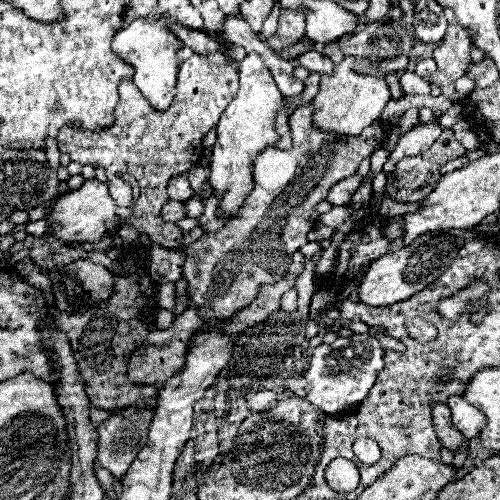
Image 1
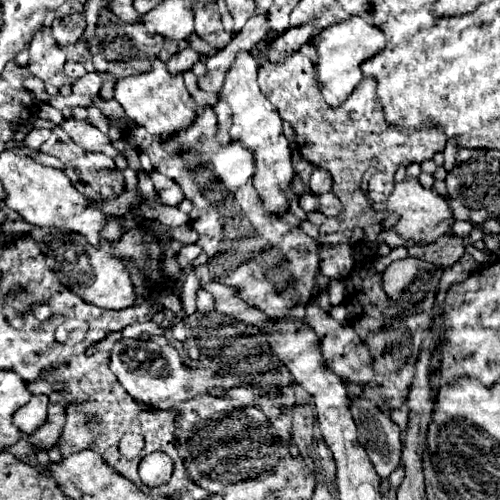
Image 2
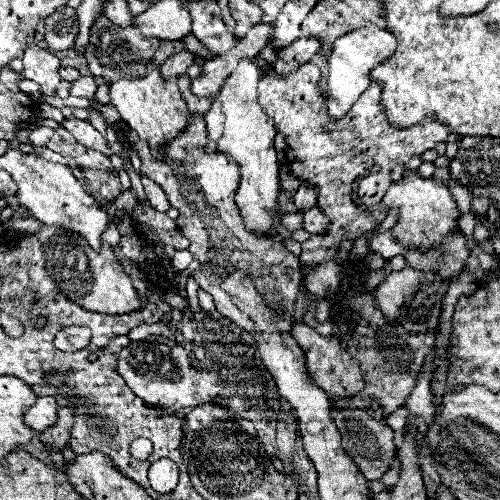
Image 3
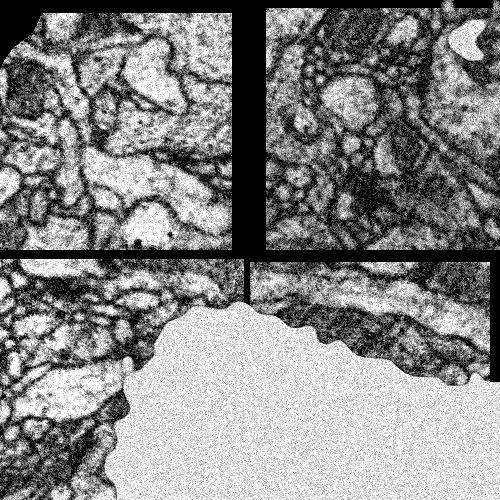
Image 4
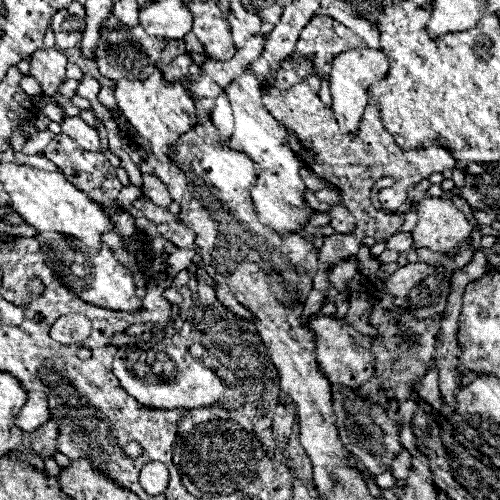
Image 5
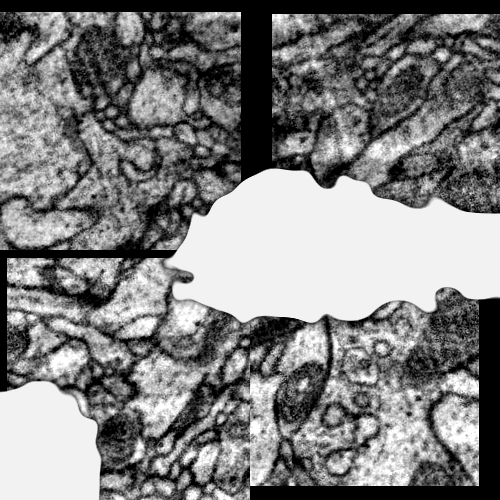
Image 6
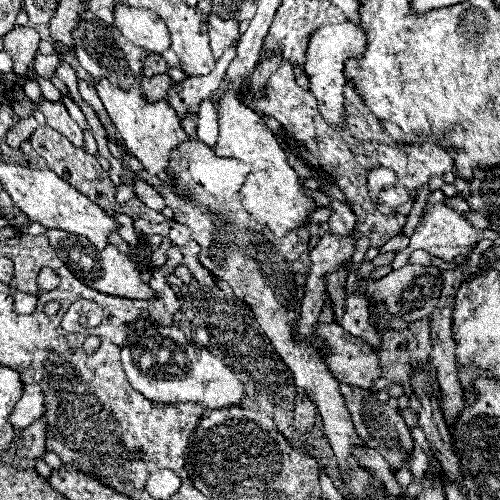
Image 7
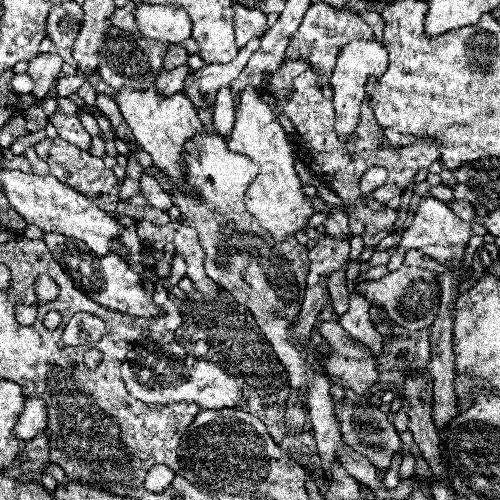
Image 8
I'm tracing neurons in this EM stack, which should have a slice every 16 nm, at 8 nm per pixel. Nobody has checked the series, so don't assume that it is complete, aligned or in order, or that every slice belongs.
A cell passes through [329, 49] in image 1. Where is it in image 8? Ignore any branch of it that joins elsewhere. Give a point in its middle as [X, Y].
[177, 56]

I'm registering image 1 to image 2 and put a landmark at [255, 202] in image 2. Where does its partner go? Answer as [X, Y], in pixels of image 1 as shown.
[250, 207]

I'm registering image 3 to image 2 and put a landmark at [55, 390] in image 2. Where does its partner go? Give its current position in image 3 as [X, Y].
[61, 391]

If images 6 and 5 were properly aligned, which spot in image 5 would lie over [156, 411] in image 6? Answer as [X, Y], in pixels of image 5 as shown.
[140, 101]

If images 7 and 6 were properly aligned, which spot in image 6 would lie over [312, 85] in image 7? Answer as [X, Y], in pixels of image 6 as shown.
[67, 235]

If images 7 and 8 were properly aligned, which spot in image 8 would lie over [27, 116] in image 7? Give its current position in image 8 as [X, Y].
[38, 129]

